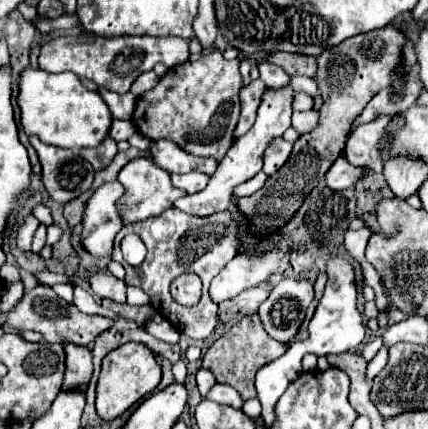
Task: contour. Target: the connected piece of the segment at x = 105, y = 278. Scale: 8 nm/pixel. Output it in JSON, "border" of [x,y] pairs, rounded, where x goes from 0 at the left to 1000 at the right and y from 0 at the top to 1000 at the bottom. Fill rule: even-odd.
{"border":[[[252,634],[215,639],[210,667],[215,667],[215,681],[234,695],[257,695],[266,704],[294,704],[294,657]]]}

